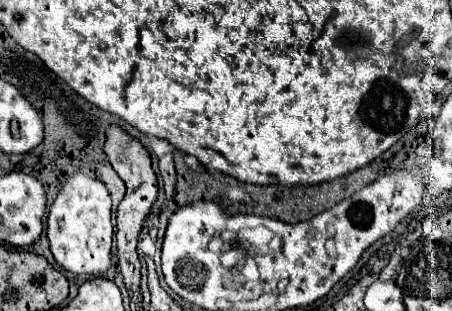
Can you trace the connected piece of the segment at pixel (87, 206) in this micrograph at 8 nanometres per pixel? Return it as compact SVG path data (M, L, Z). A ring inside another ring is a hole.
M72 174L60 186L52 206L48 208L46 236L56 264L76 276L104 276L112 266L112 200L108 188L86 174Z

